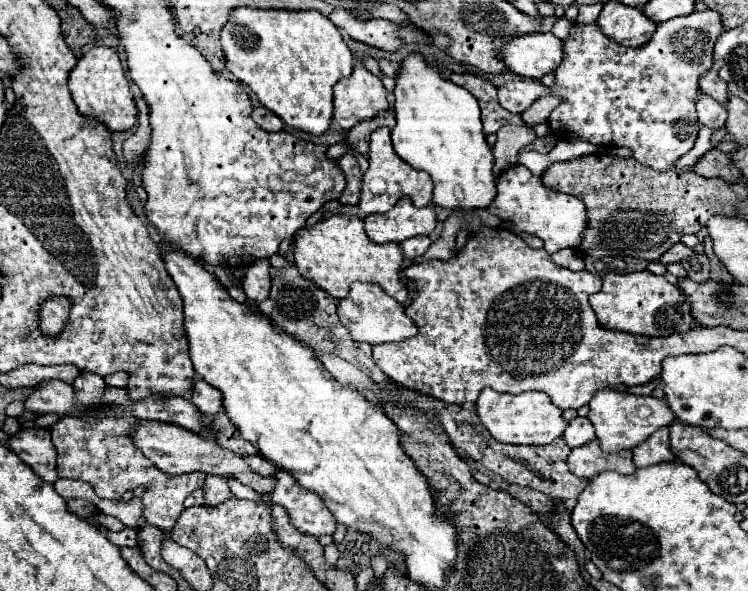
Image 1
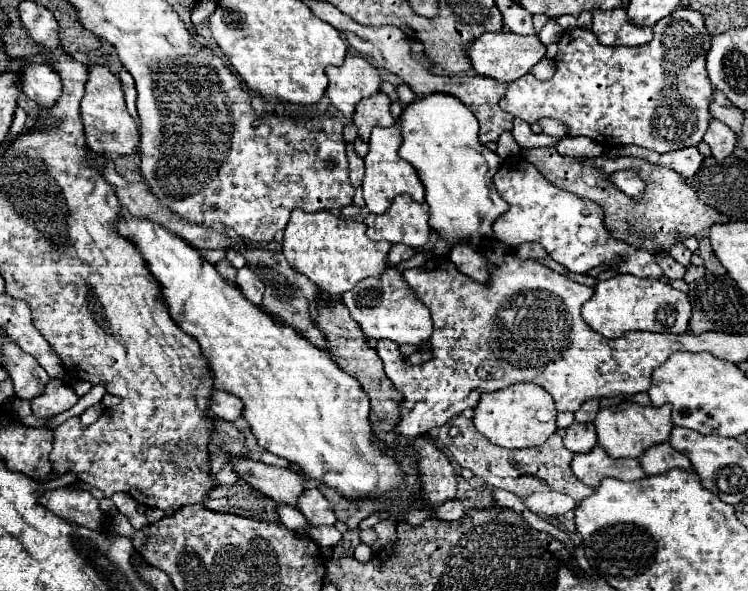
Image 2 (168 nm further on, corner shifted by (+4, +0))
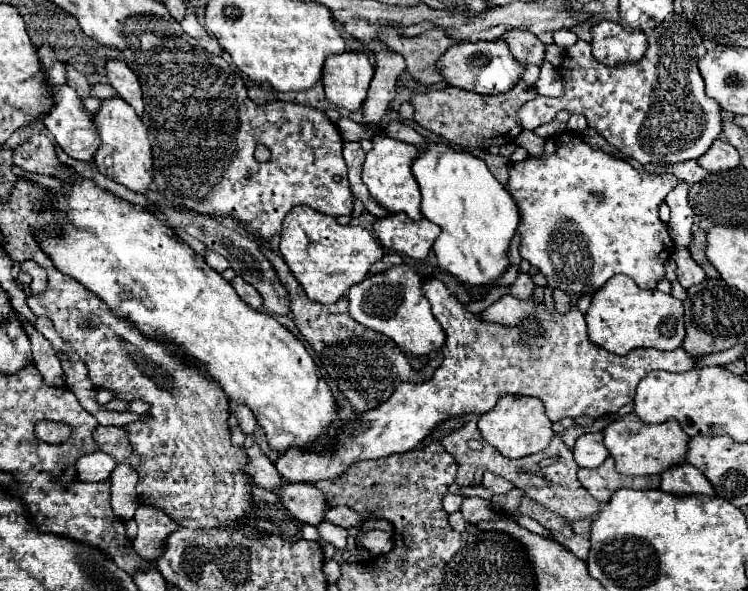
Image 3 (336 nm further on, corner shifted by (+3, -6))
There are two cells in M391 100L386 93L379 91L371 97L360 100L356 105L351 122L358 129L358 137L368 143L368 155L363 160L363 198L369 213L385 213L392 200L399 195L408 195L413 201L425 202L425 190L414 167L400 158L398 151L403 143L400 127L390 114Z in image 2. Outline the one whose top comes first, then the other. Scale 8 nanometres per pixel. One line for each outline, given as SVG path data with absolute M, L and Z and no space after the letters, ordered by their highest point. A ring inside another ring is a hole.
M382 91L358 102L351 122L356 125L358 137L362 141L369 141L372 129L376 126L392 127L395 125L394 118L390 114L390 107L391 100Z
M395 123L392 127L376 126L372 129L368 143L368 155L363 160L365 172L363 177L363 198L369 213L385 213L392 200L399 195L408 195L413 201L425 202L425 190L414 167L400 158L398 151L403 143L400 127Z

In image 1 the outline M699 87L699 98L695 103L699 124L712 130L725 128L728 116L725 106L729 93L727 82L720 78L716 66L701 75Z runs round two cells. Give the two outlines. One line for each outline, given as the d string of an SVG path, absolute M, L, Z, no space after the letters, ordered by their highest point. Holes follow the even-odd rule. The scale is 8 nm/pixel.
M716 66L703 73L699 80L700 91L716 99L716 102L726 106L728 101L727 82L724 82L718 74Z
M700 91L695 106L699 124L704 124L712 130L725 128L728 112L716 99Z

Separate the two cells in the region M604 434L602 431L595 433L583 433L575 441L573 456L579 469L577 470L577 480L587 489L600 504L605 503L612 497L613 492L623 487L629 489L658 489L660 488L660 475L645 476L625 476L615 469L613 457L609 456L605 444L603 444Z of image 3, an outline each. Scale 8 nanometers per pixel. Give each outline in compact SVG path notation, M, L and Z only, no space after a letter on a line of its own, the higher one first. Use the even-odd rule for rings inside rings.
M602 431L586 432L578 437L572 452L579 468L599 467L607 457L610 457L603 440L604 434Z
M607 457L595 468L579 468L577 480L600 504L612 497L613 492L623 487L629 489L658 489L660 475L625 476L615 469L613 457Z

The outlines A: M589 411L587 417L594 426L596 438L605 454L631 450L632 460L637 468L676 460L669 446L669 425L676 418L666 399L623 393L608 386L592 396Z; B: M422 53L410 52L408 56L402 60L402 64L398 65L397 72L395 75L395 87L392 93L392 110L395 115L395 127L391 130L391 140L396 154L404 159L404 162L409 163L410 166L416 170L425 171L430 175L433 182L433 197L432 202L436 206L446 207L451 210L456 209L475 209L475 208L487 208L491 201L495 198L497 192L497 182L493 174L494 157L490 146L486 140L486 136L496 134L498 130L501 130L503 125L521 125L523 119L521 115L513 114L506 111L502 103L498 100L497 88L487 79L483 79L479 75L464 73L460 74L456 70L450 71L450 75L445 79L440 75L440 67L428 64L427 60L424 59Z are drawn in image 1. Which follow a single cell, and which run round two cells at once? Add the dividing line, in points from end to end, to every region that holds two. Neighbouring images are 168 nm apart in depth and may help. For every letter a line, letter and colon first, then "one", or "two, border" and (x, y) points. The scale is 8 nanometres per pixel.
A: two, border (668, 426), (660, 427), (631, 450)
B: two, border (446, 79), (465, 88), (475, 98), (480, 109), (482, 131), (485, 136)

